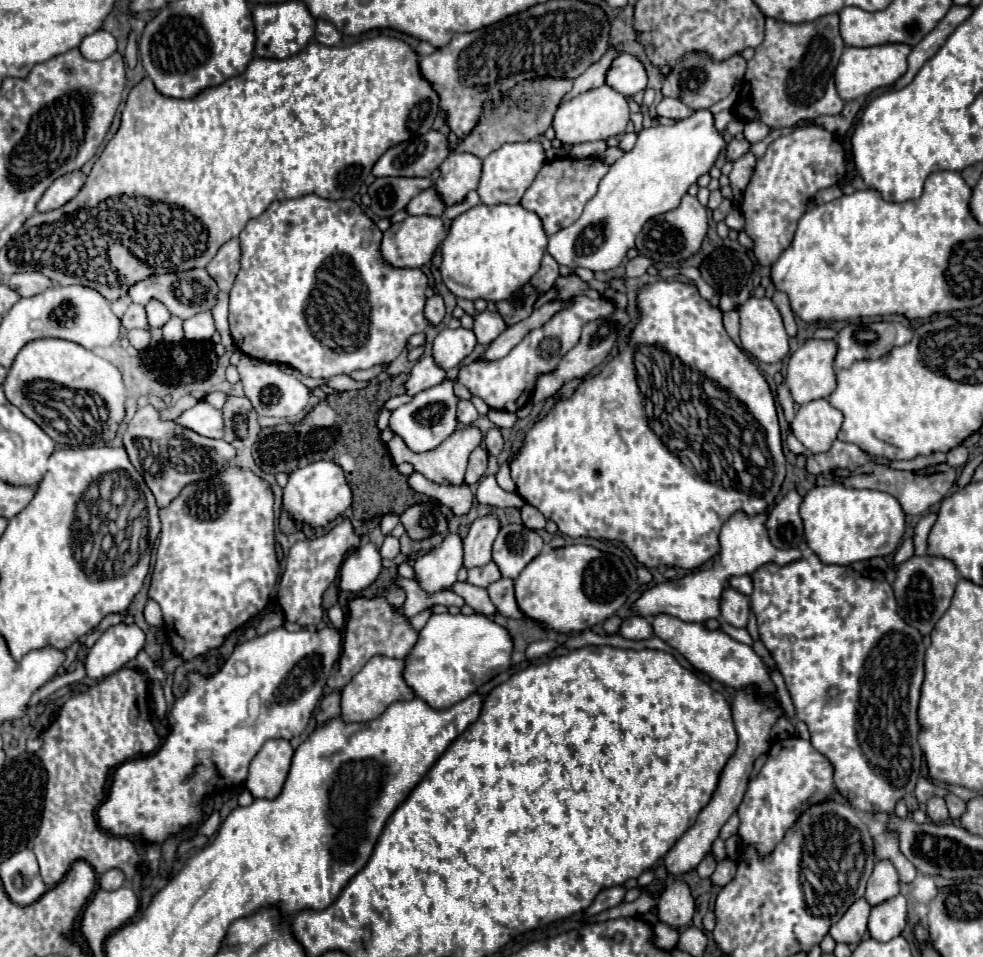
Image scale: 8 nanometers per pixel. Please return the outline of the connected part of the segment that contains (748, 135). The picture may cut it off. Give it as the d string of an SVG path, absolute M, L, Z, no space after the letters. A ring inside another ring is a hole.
M752 120L752 122L748 122L746 126L744 126L744 138L752 144L752 142L760 142L766 134L770 132L770 128L764 124L764 122L760 122L760 120Z

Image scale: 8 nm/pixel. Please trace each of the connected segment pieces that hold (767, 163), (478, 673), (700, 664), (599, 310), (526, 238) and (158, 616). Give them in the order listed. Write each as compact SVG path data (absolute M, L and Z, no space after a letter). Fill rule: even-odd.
M810 124L810 126L802 126L802 128L796 128L794 132L786 134L786 136L780 136L776 138L766 154L756 162L756 168L754 168L754 174L744 190L744 196L742 196L742 214L746 218L746 228L744 232L754 240L754 256L756 260L762 264L762 266L770 266L778 256L780 252L792 242L794 238L794 232L796 232L796 224L800 220L800 216L806 212L808 208L808 202L810 198L822 190L822 188L828 188L828 186L834 186L838 184L846 174L846 162L844 162L844 148L842 144L834 138L832 132L824 130L822 126L816 126L816 124Z
M432 614L418 642L404 656L404 682L430 708L444 710L464 700L510 666L512 640L508 632L482 614Z
M658 614L652 622L654 634L668 642L674 650L678 650L694 668L700 672L708 674L712 680L742 688L742 686L756 686L762 694L774 696L776 688L770 680L770 674L762 662L762 658L752 650L752 646L746 646L734 638L730 638L726 632L718 630L708 630L702 622L682 622L680 618L668 616L668 614Z
M576 296L572 308L562 310L554 314L542 328L530 330L526 338L510 350L508 356L494 360L494 362L470 362L460 368L458 382L464 384L474 396L480 396L490 408L494 410L506 410L506 412L518 412L524 404L528 404L534 384L538 376L554 372L560 364L560 360L578 344L582 326L590 320L598 320L604 316L604 312L614 312L614 304L606 300L604 296L592 300L588 296Z
M478 204L460 214L442 242L440 274L456 298L500 302L520 290L540 268L548 236L540 218L520 204Z
M148 600L146 608L144 608L144 618L148 624L156 626L156 628L162 628L164 630L164 620L162 620L162 612L160 612L160 606L154 602L154 600Z

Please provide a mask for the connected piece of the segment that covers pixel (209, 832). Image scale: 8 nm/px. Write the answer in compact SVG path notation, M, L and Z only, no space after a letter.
M214 811L209 816L207 816L205 820L198 826L197 833L207 837L211 837L216 834L220 824L220 814L219 812Z

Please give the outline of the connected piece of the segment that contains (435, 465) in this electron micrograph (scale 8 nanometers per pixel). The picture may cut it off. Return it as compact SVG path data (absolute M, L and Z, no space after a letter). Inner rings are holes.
M470 426L470 428L462 428L456 430L448 440L444 440L436 450L424 452L424 454L416 454L412 452L398 436L394 436L387 444L390 456L395 464L404 462L410 463L414 466L416 472L420 472L426 480L434 482L434 484L456 484L460 486L464 482L464 474L466 474L466 466L468 466L468 456L470 452L482 442L482 434L478 428Z

